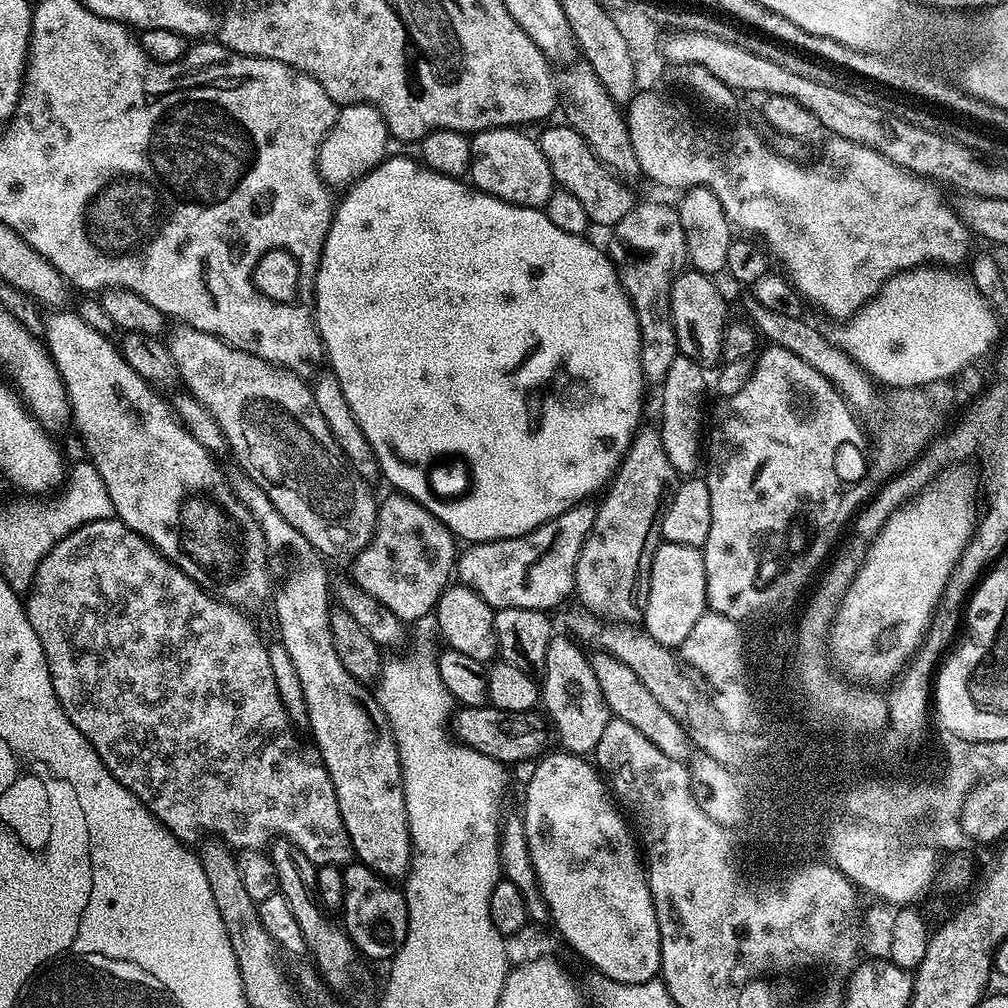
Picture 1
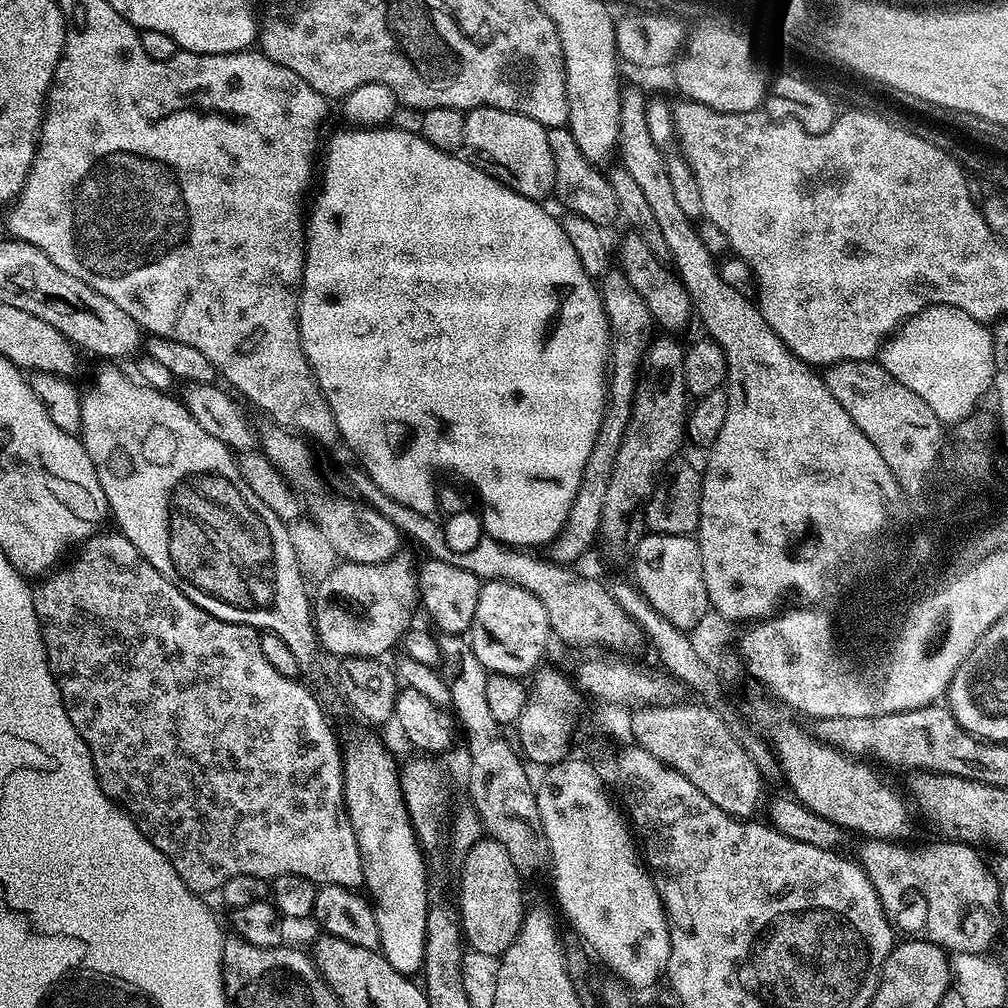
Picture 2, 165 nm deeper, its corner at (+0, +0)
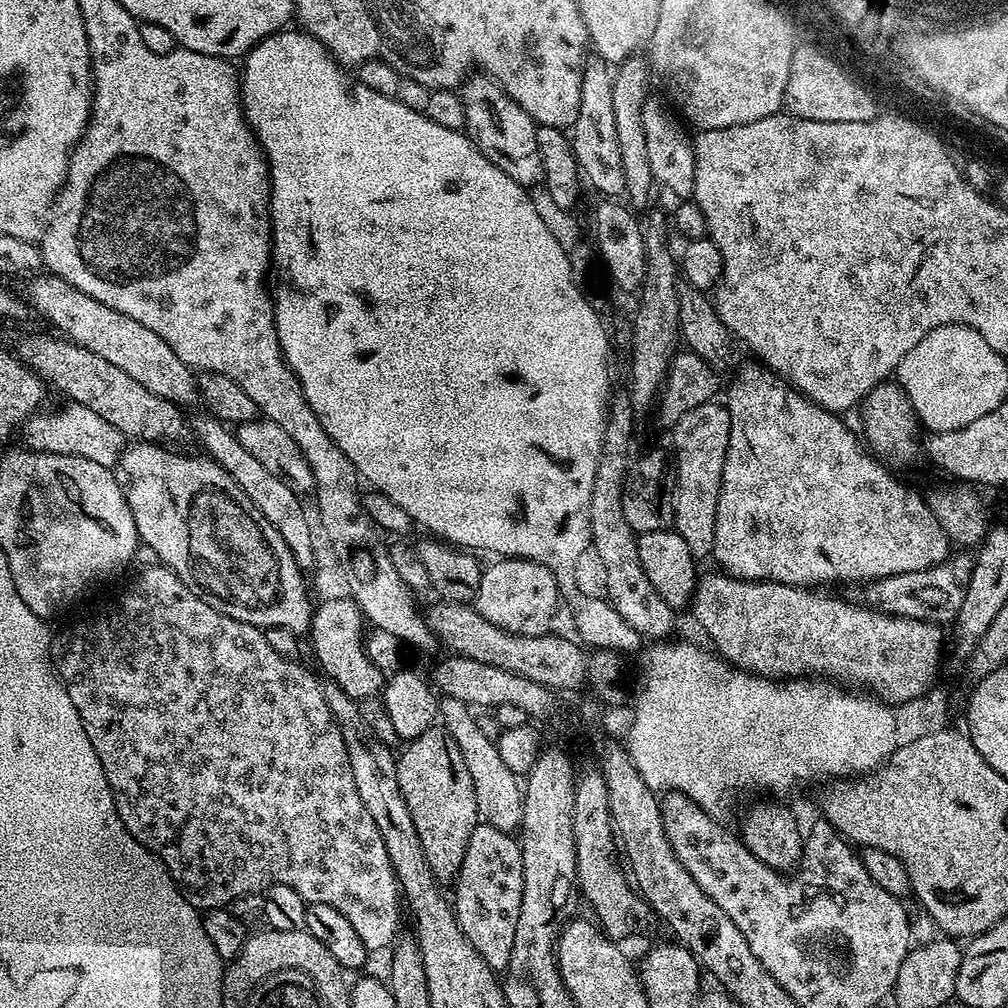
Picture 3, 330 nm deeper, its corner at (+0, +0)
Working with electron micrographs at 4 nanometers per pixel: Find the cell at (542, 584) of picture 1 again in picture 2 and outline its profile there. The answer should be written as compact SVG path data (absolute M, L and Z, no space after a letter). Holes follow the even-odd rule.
M621 279L619 283L620 288L605 287L602 292L604 312L608 315L612 335L604 417L596 435L594 450L590 450L590 458L586 458L586 470L582 474L578 494L574 494L570 514L566 518L564 528L550 545L551 559L561 566L575 565L575 560L591 546L592 539L595 541L600 535L602 506L606 506L606 490L610 490L610 478L614 471L616 455L624 441L628 423L632 421L632 403L642 371L642 361L648 355L648 347L654 339L654 321L647 302L642 298L642 294L638 294L638 290L634 290L634 286L630 286L628 280Z

